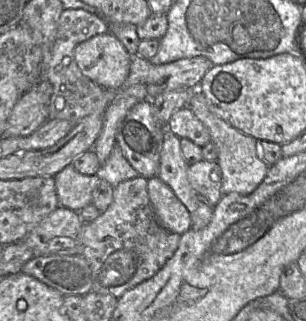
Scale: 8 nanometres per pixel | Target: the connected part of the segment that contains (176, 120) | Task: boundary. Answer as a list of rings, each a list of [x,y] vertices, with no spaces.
[[[189,107],[175,111],[168,122],[170,129],[179,138],[187,138],[200,147],[211,142],[208,129]]]

